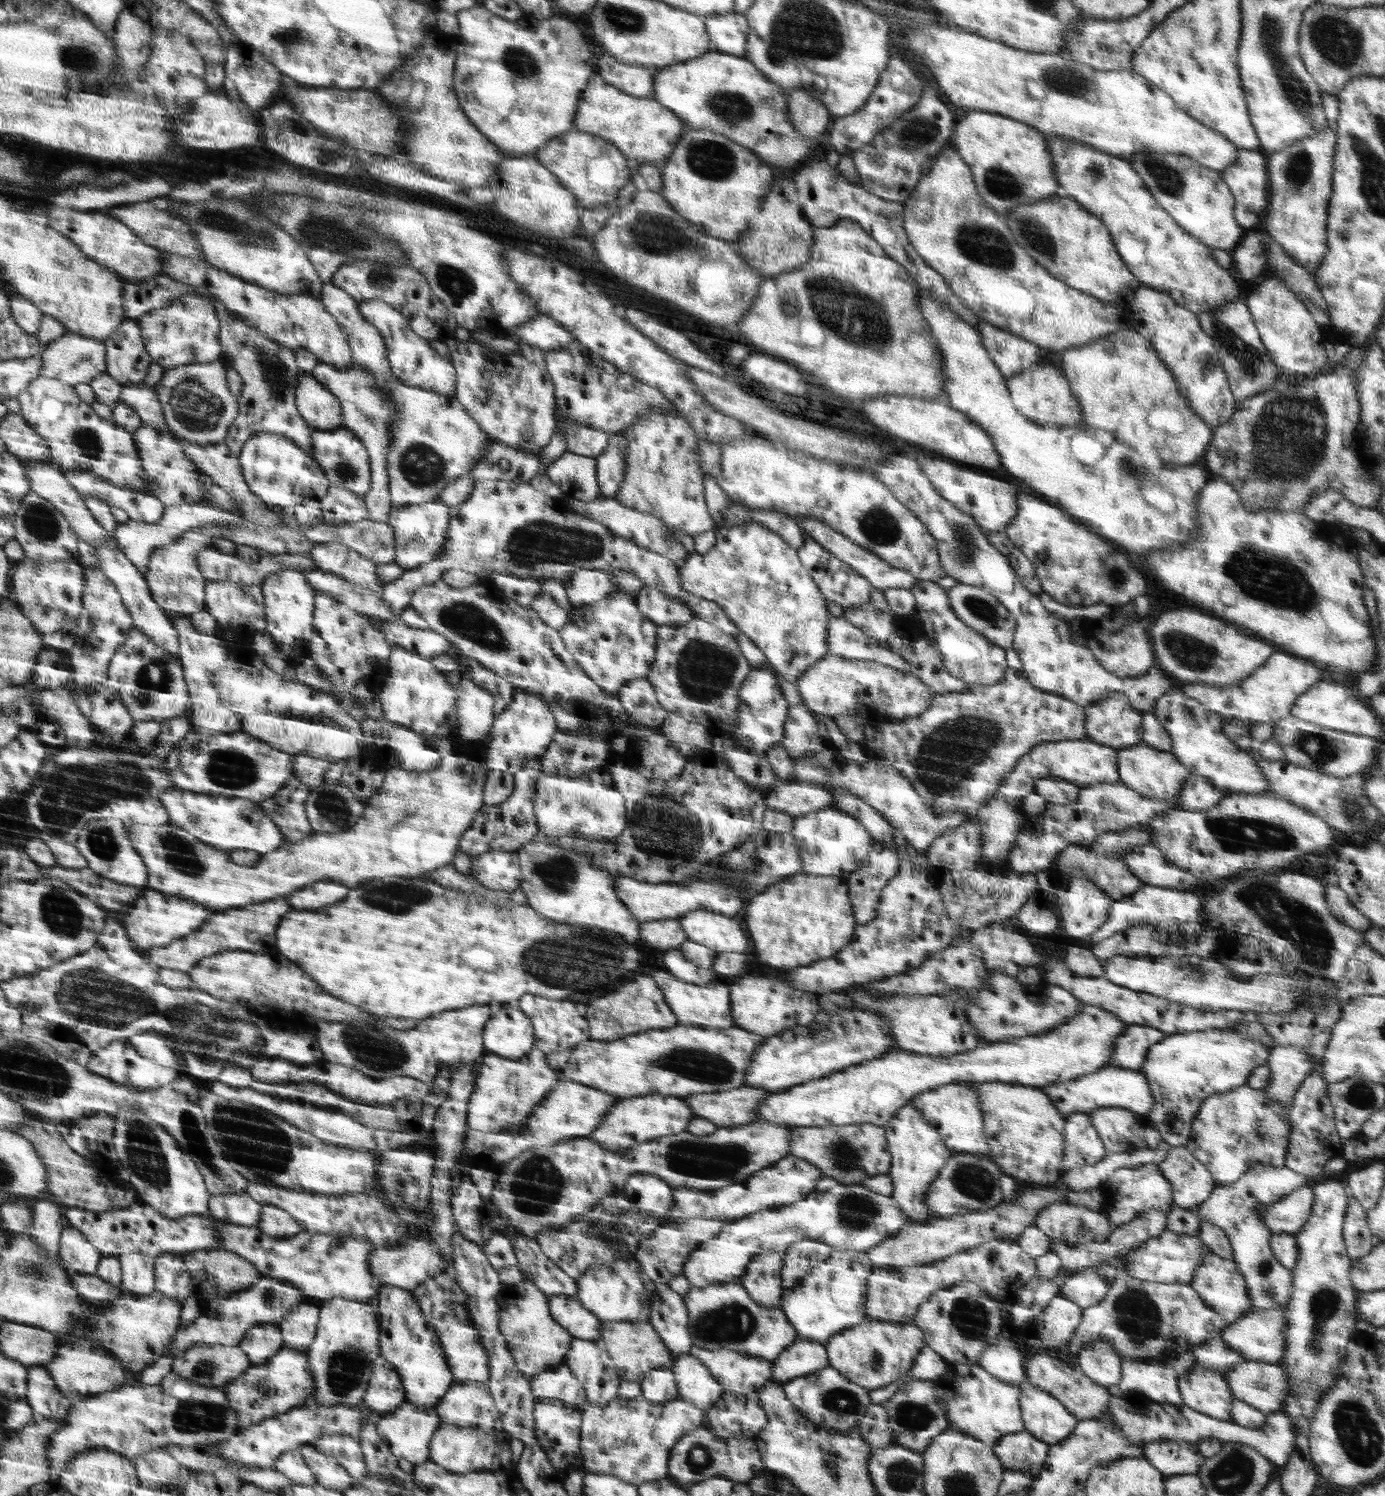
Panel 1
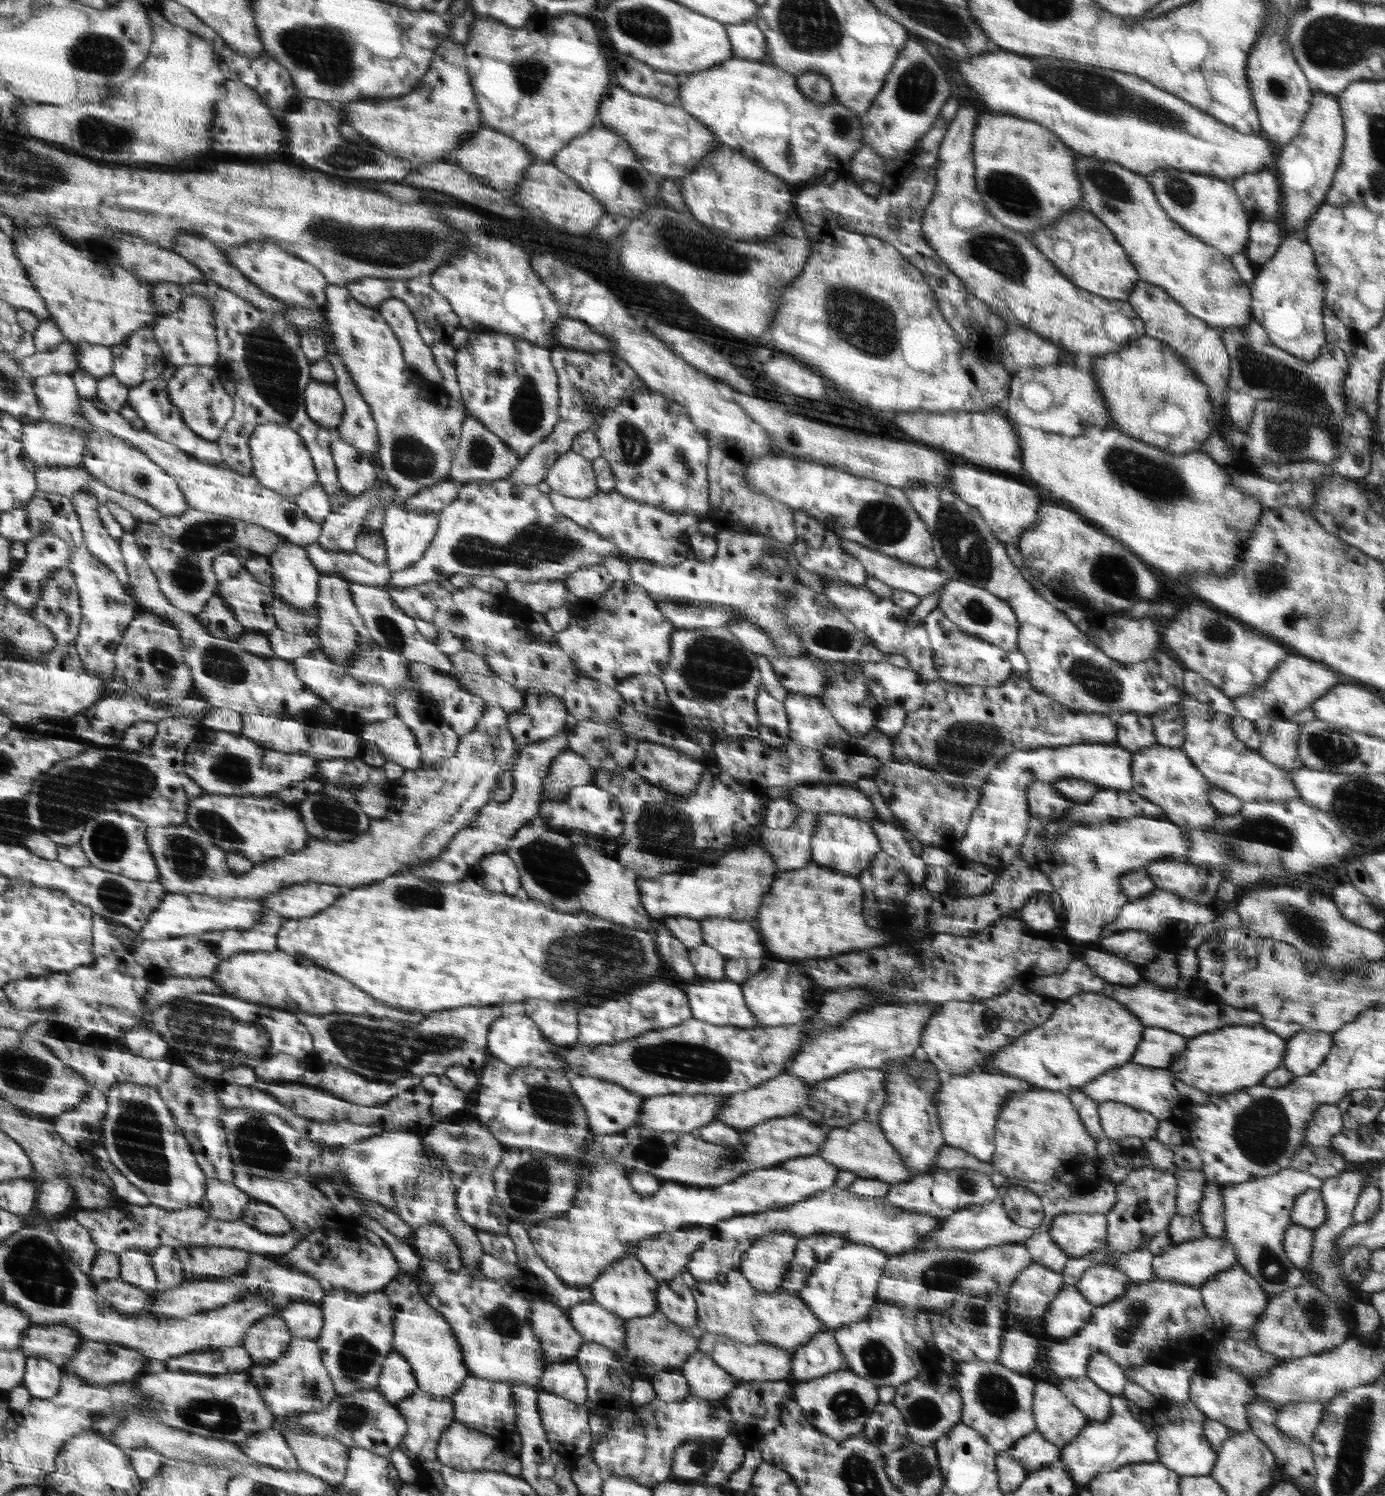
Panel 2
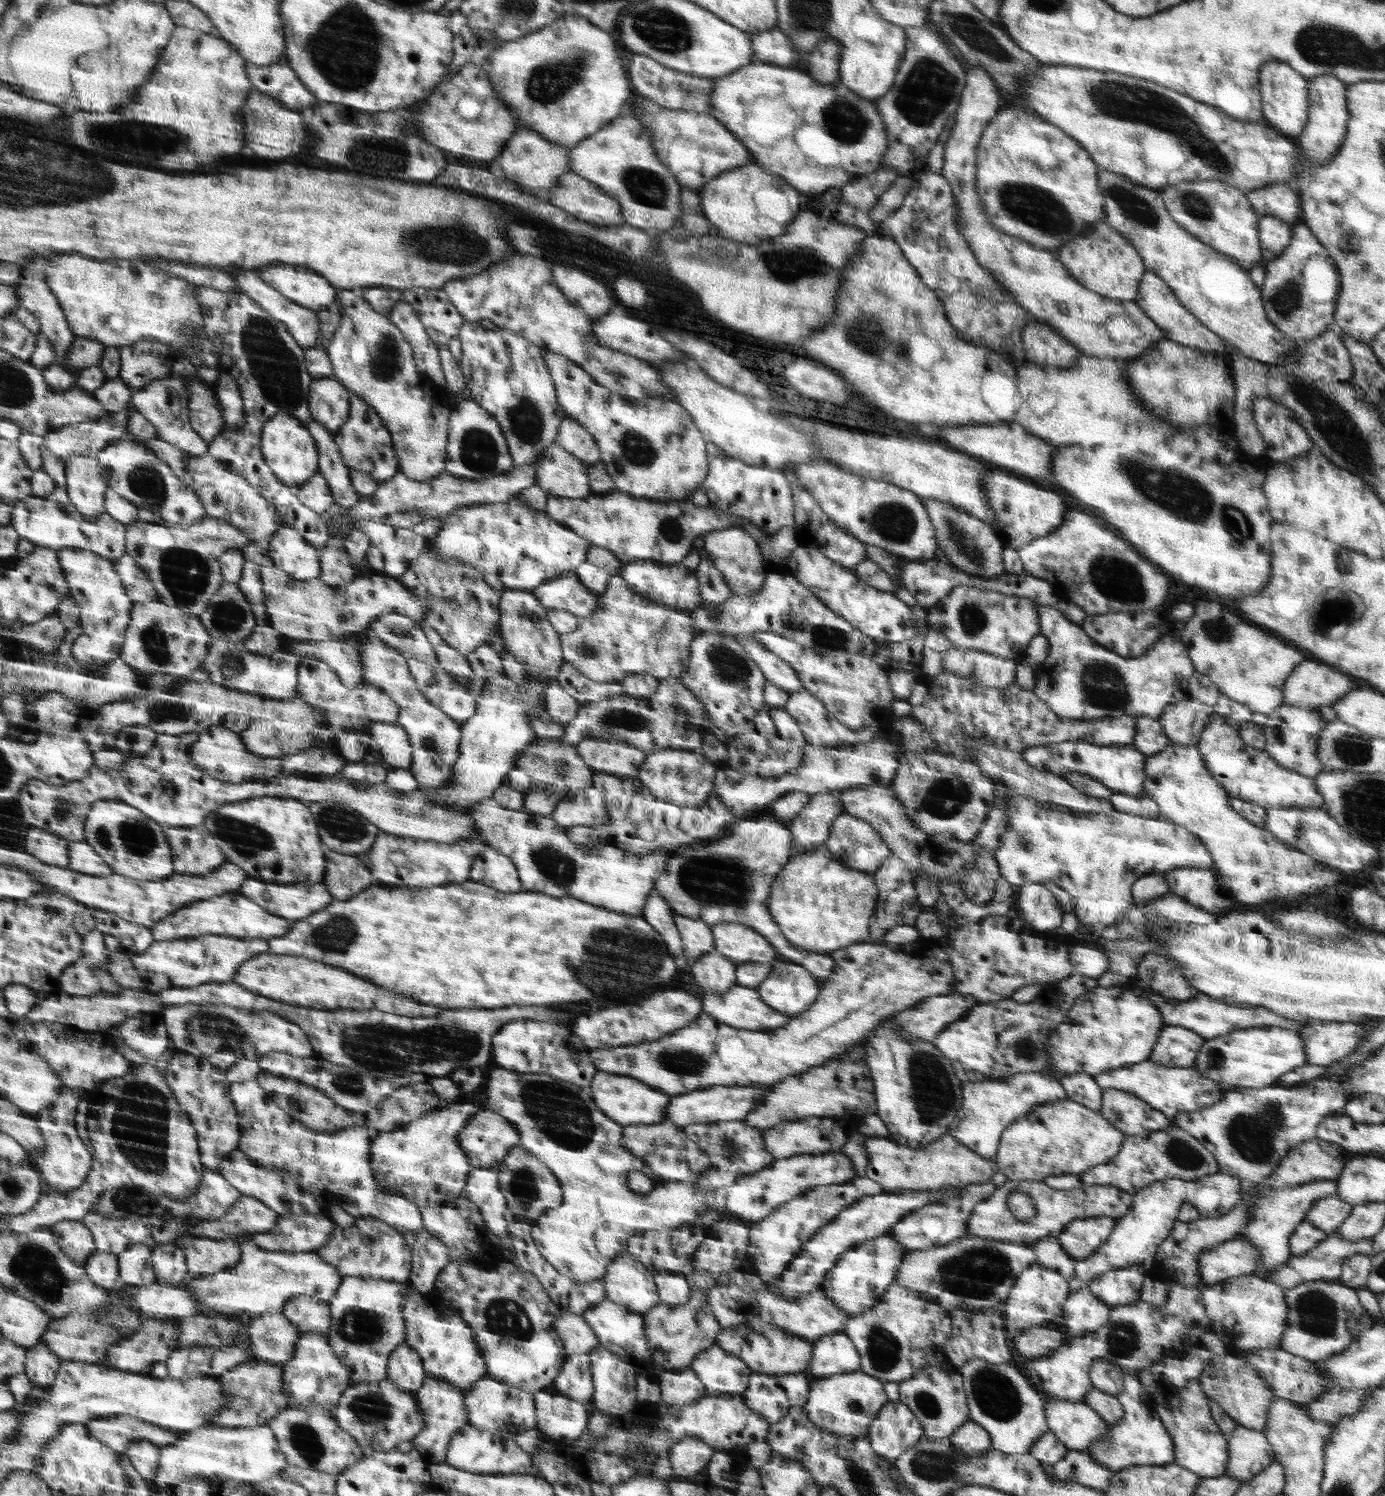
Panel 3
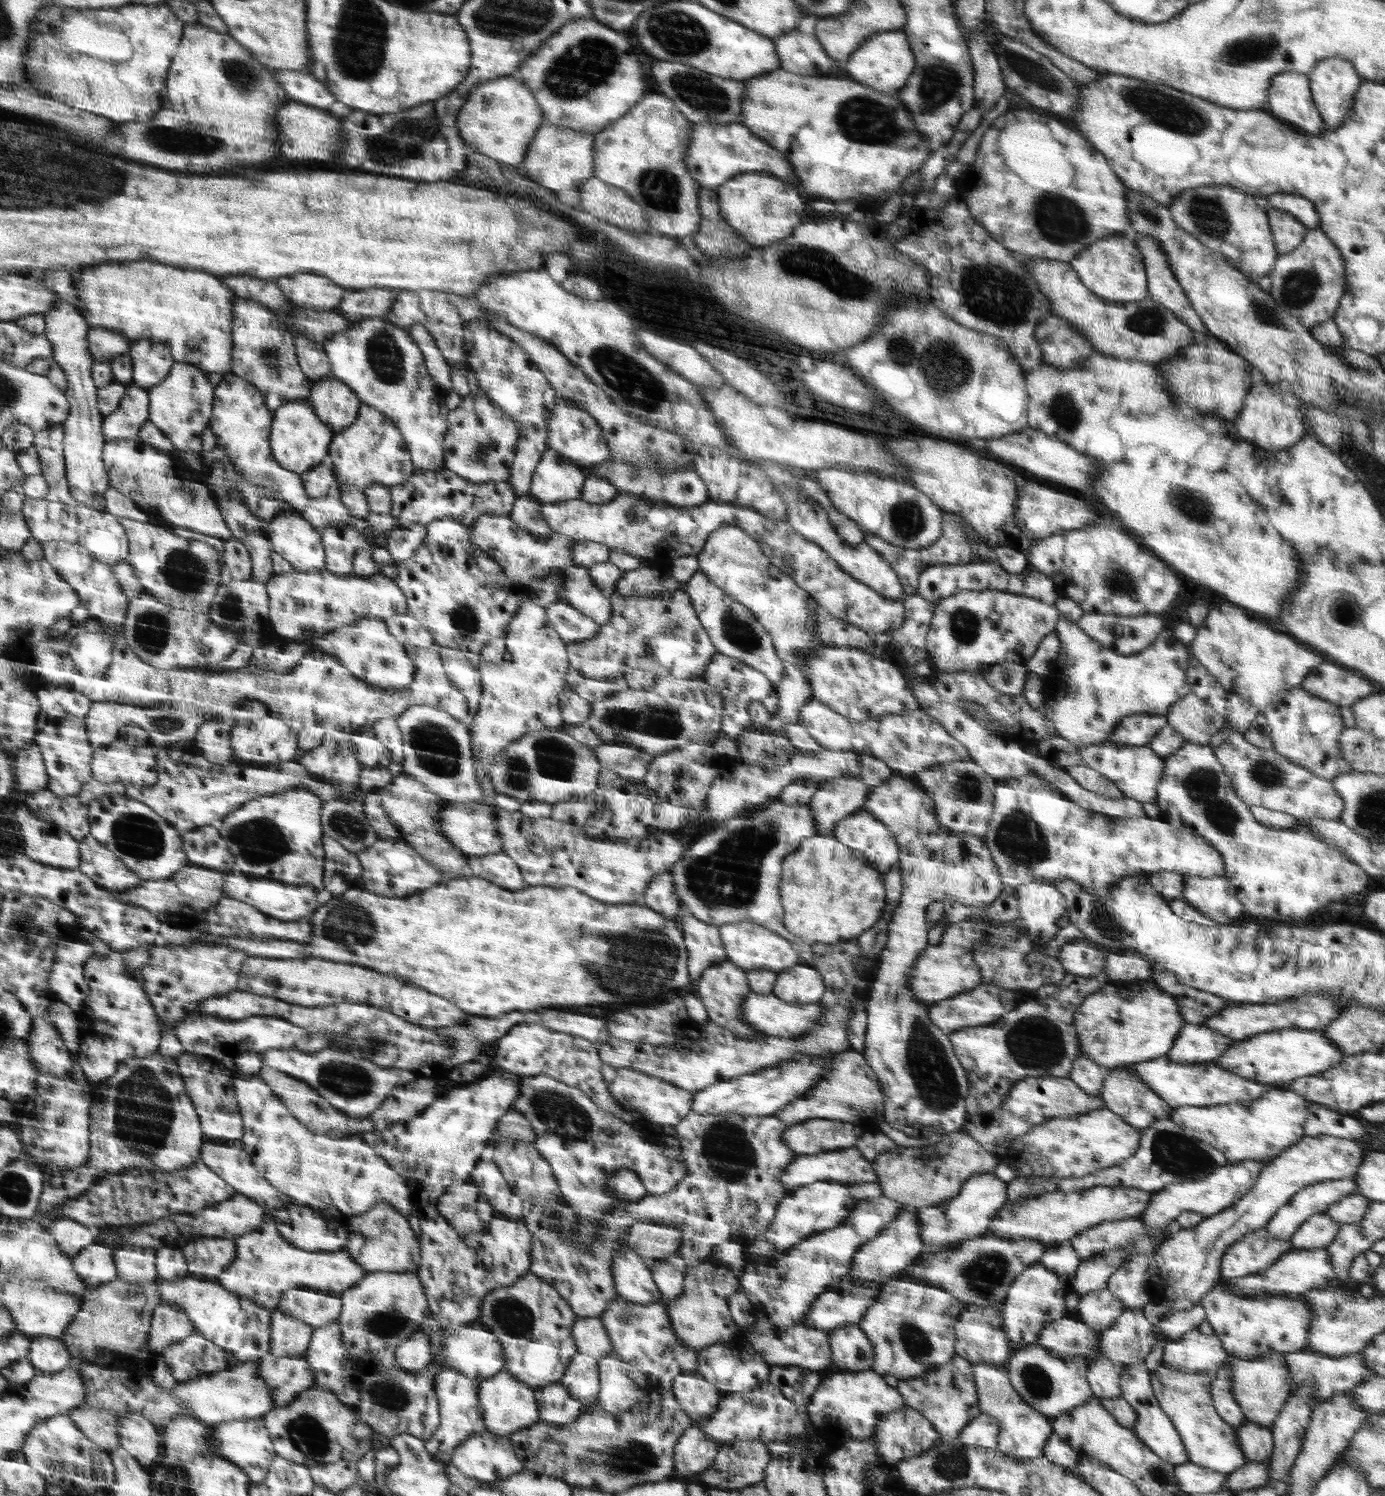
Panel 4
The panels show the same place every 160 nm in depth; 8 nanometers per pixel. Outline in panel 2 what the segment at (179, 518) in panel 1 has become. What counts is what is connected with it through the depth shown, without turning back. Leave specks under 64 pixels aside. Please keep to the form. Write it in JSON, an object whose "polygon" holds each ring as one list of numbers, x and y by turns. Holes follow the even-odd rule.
{"polygon":[[132,531,124,532,119,540,119,547,122,549,124,564,127,565,128,585,132,588,130,593,140,602,140,607,163,617,163,620,170,620,171,624,179,629,184,657,194,675,196,692,210,704,211,711,204,716,201,726,241,733,244,715,257,712,284,712,291,715,299,712,310,713,324,703,322,698,314,694,314,691,296,676,292,662,250,654,234,640,212,636,197,621,195,615,172,606,167,596,159,589,159,581,145,561,143,551]]}

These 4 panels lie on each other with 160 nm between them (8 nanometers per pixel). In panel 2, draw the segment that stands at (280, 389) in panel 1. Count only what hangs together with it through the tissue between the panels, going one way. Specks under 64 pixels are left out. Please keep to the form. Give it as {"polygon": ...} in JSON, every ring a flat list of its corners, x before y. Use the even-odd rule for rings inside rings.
{"polygon":[[159,281,154,284,155,306,160,314,176,312,186,298,190,296,200,296,212,306,212,316,215,318,219,355,214,366,217,371,227,377,236,385,236,394,233,396,234,412,232,418,226,424,224,432,216,440,223,462,229,469,239,473,251,474,251,447,250,440,256,428,266,423,286,424,292,426,303,440,306,441,307,448,313,457,316,472,318,473,319,484,324,487,327,493,337,493,344,491,337,479,335,461,331,455,331,440,339,436,337,429,326,429,316,424,311,417,307,416,306,389,307,384,312,381,310,364,300,348,300,334,292,325,282,317,268,315,256,308,250,301,244,300,238,293,231,289,225,289,213,281,190,282,190,283,170,283]]}

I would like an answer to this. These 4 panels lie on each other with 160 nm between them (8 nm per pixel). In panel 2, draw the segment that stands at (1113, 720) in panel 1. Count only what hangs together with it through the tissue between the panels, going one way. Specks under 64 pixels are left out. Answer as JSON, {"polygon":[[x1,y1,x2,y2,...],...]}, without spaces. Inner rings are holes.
{"polygon":[[1117,714,1114,715,1118,732,1115,745,1127,749,1130,753,1156,745,1154,725,1148,715]]}

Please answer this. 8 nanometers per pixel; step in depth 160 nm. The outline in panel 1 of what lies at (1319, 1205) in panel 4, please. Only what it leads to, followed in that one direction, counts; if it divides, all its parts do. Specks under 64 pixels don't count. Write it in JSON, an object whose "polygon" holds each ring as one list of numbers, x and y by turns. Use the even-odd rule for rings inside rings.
{"polygon":[[1256,1164,1250,1167,1236,1182,1227,1185,1215,1185,1208,1200,1193,1210,1201,1223,1208,1221,1225,1232,1230,1246,1234,1250,1233,1262,1238,1266,1240,1275,1247,1284,1247,1293,1251,1301,1250,1310,1264,1308,1274,1310,1285,1308,1292,1294,1292,1272,1280,1265,1271,1249,1272,1233,1264,1225,1262,1212,1270,1204,1282,1200,1297,1188,1306,1185,1311,1178,1305,1174,1282,1167,1269,1167]]}

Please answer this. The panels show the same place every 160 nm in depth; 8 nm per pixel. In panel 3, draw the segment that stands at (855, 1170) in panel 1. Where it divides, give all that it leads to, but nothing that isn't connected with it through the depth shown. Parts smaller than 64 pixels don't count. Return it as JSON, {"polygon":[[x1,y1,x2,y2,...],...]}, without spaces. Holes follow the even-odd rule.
{"polygon":[[951,1133,941,1136,926,1147,916,1150,886,1137,870,1136,864,1141,868,1156,866,1178,881,1184,886,1192,942,1192,946,1187,982,1184,998,1171,997,1161,980,1156]]}

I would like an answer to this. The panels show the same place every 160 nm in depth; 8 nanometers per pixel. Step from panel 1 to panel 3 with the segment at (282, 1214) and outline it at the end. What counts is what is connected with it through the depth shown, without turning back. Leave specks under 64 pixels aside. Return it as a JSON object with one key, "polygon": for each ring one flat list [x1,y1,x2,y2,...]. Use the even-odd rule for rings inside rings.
{"polygon":[[242,1194,226,1215,188,1227,188,1235,190,1238,236,1240,244,1234,271,1231,278,1223,279,1216,262,1201]]}

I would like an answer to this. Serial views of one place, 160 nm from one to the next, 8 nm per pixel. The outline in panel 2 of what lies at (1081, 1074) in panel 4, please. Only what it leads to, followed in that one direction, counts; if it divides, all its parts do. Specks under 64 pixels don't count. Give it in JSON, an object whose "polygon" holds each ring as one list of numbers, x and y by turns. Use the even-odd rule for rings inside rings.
{"polygon":[[1071,1087,1065,1091,1068,1098,1071,1100,1073,1107,1078,1111,1080,1120,1083,1121,1086,1132,1093,1138,1093,1140,1101,1141,1106,1139,1101,1122,1099,1119,1098,1103,1087,1097,1081,1091,1081,1087]]}

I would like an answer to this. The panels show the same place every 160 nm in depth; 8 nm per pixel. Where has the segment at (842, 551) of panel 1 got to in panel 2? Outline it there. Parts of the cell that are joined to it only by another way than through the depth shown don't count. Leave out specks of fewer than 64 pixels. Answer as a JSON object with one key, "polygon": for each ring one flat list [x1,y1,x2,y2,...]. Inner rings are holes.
{"polygon":[[840,539,839,543,850,556,862,563,867,576,875,576,876,580,882,580,894,589,905,590,923,598,936,592,940,594,946,586,946,578,938,568,911,565,851,540]]}

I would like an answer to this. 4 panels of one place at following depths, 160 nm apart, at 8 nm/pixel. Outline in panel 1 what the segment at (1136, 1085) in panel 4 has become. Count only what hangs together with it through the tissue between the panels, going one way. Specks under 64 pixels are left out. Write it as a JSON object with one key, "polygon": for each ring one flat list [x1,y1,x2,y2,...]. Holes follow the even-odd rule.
{"polygon":[[1100,1107,1090,1113,1091,1123,1104,1145,1106,1155,1128,1153,1137,1149,1151,1149,1155,1156,1164,1150,1160,1133,1149,1122,1147,1115,1122,1107]]}

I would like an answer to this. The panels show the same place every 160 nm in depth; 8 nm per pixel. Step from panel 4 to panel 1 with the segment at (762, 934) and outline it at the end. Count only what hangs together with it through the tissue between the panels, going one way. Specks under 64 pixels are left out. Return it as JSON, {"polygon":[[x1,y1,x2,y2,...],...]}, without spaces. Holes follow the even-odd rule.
{"polygon":[[690,911,678,917,682,921,688,941,715,949,716,953,752,952,751,939,743,922,712,911]]}

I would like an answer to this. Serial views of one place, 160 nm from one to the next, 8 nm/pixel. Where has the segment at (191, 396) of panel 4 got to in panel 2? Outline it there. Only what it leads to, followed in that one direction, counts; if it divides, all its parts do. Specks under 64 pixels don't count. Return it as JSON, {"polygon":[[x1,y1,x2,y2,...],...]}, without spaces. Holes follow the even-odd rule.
{"polygon":[[156,378,155,380,148,380,142,385,129,387,127,404,136,410,138,416,144,421,145,429,160,437,160,440,168,441,180,450,194,456,200,462,225,466,218,443,198,436,184,424,181,413,170,402,167,385,162,378]]}

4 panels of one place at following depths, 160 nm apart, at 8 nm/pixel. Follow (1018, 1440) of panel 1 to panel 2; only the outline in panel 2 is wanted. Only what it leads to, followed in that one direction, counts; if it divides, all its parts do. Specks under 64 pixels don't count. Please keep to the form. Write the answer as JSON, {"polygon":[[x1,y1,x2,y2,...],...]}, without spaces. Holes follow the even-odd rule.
{"polygon":[[1035,1430,1016,1442,1007,1452,1012,1455,1012,1458,1022,1461,1023,1467,1033,1473,1057,1462,1061,1447,1052,1444]]}

